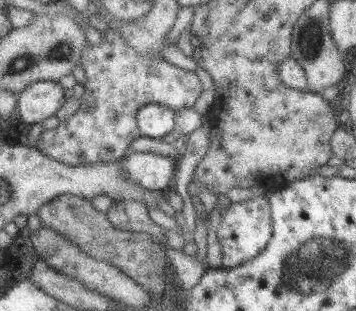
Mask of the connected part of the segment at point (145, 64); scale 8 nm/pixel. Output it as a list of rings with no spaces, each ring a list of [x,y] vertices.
[[[108,28],[100,32],[101,41],[98,45],[90,45],[87,41],[87,46],[83,47],[83,51],[80,57],[80,68],[83,70],[81,74],[85,75],[83,78],[83,89],[84,92],[79,100],[79,107],[77,111],[72,116],[67,117],[66,119],[61,119],[58,125],[53,129],[44,129],[41,132],[40,145],[37,148],[42,155],[46,155],[48,158],[54,159],[55,161],[61,162],[65,165],[78,166],[78,165],[92,165],[97,162],[114,162],[124,156],[128,152],[128,145],[135,139],[138,138],[141,134],[139,133],[137,127],[136,113],[139,108],[142,108],[145,104],[156,103],[159,105],[167,106],[173,111],[180,110],[185,107],[192,107],[195,103],[195,100],[198,98],[200,91],[202,90],[201,83],[199,82],[198,76],[192,71],[187,71],[169,62],[166,62],[161,55],[141,55],[137,53],[131,46],[127,45],[127,42],[123,40],[118,31],[115,31],[112,28]]]

